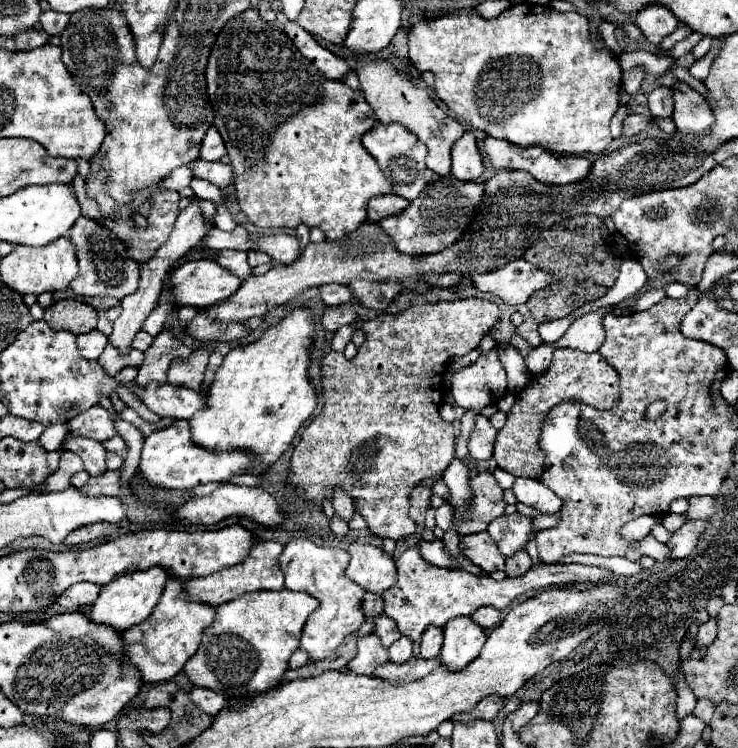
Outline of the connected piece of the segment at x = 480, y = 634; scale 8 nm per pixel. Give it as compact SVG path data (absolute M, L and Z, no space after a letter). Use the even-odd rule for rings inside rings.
M457 616L443 626L445 640L441 648L441 662L451 670L461 670L479 656L485 644L485 630L471 616Z

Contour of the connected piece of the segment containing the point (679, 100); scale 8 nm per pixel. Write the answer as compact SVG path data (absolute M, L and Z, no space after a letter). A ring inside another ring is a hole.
M685 82L675 84L675 114L673 122L683 134L705 134L713 128L713 110L707 100L691 90Z

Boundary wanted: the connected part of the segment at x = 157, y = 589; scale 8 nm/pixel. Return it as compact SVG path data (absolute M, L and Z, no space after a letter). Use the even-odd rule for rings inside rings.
M151 566L149 570L129 572L129 574L123 574L121 578L115 578L113 582L109 582L107 586L101 588L99 598L95 600L95 604L91 608L91 620L109 624L115 630L119 628L119 632L135 626L135 624L141 624L157 606L167 580L169 580L169 574L163 566Z

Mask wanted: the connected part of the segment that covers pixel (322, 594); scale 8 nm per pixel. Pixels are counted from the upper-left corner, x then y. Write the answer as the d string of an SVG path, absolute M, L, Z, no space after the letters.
M295 538L283 548L279 564L285 574L287 590L307 592L319 600L317 610L307 618L303 626L299 648L309 654L309 662L321 662L325 658L331 658L341 642L365 622L365 614L361 608L365 590L345 574L345 568L349 564L349 552L341 548L317 546L309 538Z

